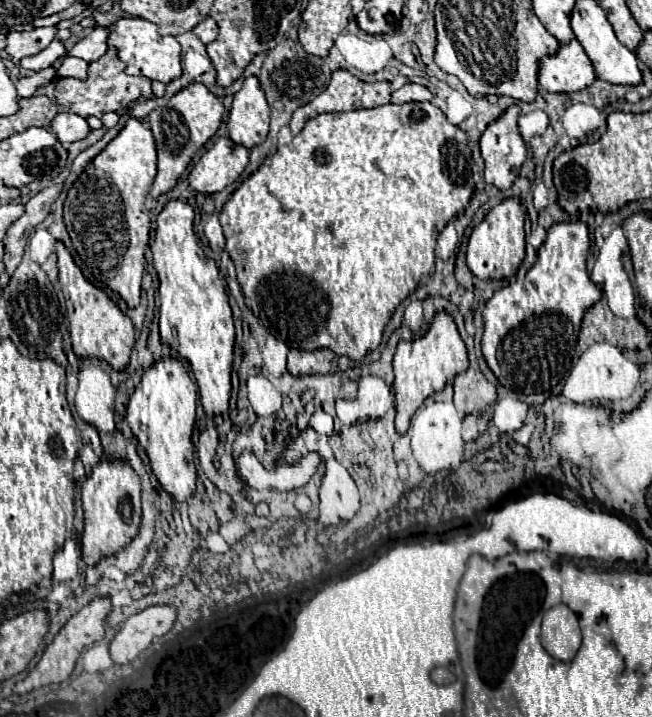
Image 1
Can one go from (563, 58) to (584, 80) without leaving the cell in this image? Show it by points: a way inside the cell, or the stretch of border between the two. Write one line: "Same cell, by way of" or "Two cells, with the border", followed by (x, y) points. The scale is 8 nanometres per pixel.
Same cell, by way of (574, 65)

